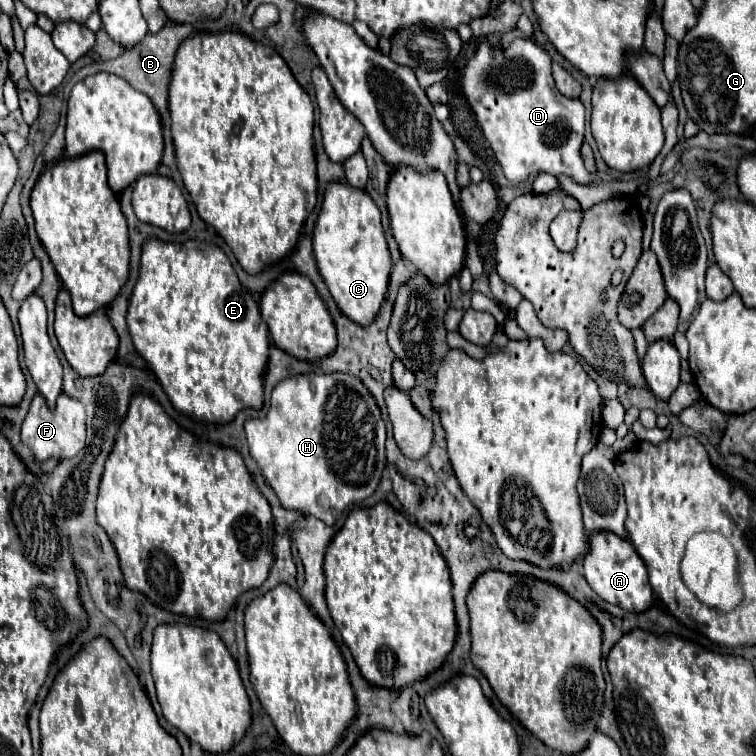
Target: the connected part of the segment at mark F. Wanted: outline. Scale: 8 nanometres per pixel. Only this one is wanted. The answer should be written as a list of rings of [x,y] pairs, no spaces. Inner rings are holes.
[[[63,392],[61,398],[57,398],[55,410],[51,410],[45,404],[45,398],[41,394],[35,394],[29,414],[23,420],[21,440],[23,440],[23,444],[27,444],[31,448],[31,452],[35,454],[35,458],[39,462],[43,462],[51,456],[57,460],[73,458],[79,450],[85,448],[85,406],[79,400],[73,400],[71,396],[67,396]]]

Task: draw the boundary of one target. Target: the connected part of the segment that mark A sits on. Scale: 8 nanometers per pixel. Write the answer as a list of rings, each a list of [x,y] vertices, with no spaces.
[[[593,532],[589,538],[589,552],[583,558],[585,580],[605,602],[611,602],[629,612],[645,612],[653,604],[653,588],[649,584],[647,568],[637,556],[633,544],[613,532]]]

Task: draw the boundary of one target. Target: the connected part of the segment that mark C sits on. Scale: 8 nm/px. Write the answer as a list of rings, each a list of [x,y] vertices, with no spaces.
[[[345,182],[329,184],[313,230],[313,252],[319,272],[339,310],[355,324],[371,324],[385,302],[391,276],[391,256],[379,208],[367,192]]]

